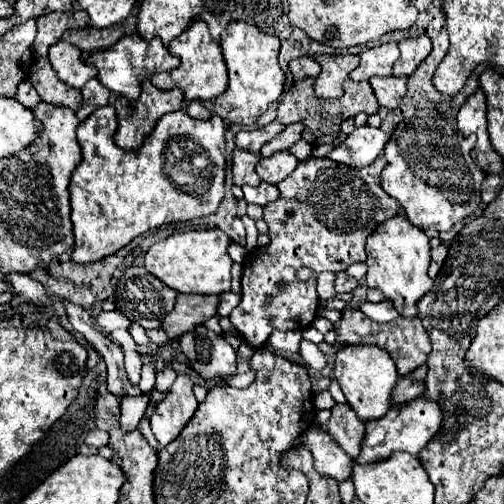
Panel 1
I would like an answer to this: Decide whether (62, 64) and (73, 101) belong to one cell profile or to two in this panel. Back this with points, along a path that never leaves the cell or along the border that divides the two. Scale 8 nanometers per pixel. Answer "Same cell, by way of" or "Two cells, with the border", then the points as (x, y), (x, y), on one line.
Two cells, with the border (48, 55), (56, 75), (65, 84), (81, 89)

